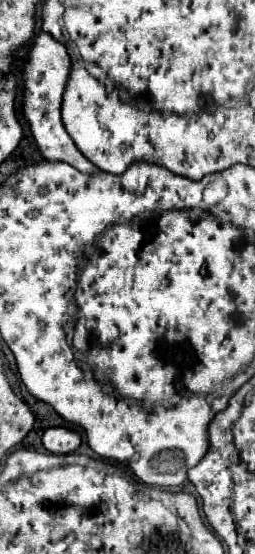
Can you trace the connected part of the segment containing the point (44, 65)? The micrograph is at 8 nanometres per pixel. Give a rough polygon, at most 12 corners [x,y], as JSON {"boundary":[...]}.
{"boundary":[[39,32],[23,68],[23,114],[47,160],[97,174],[61,120],[71,58]]}

